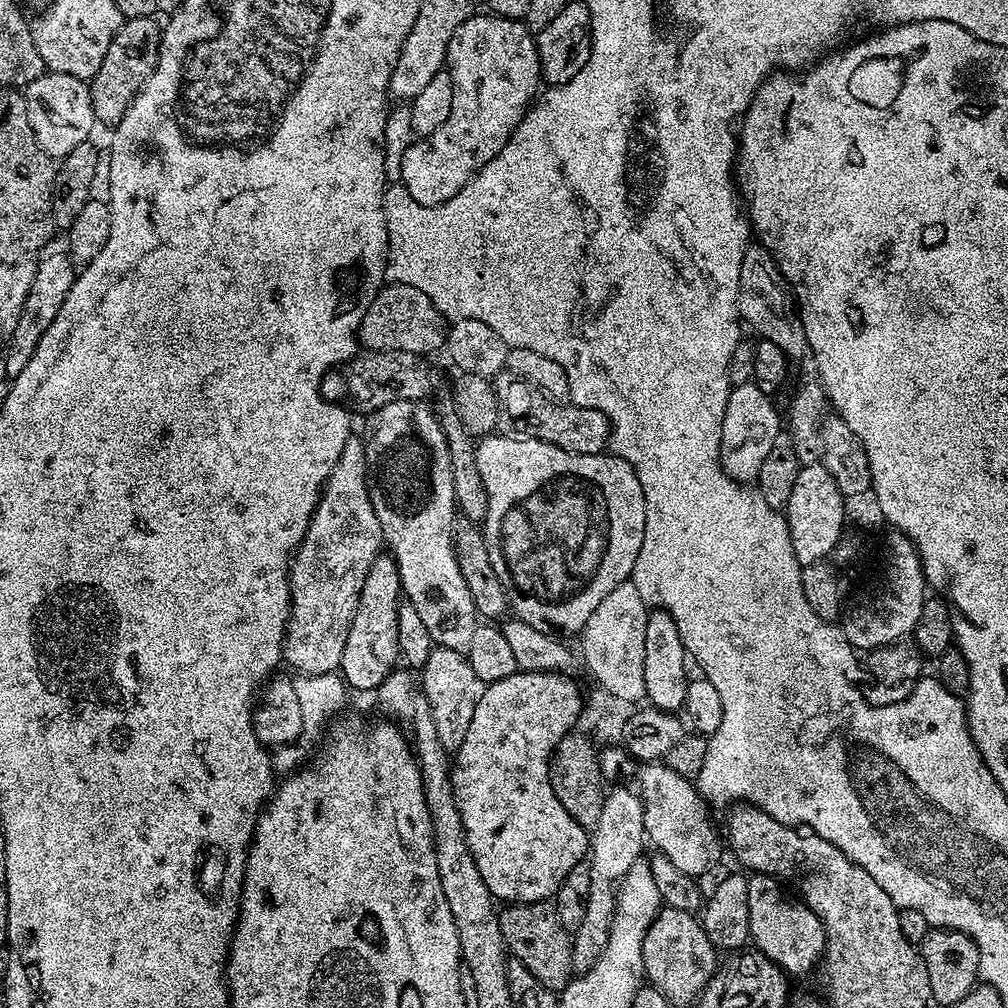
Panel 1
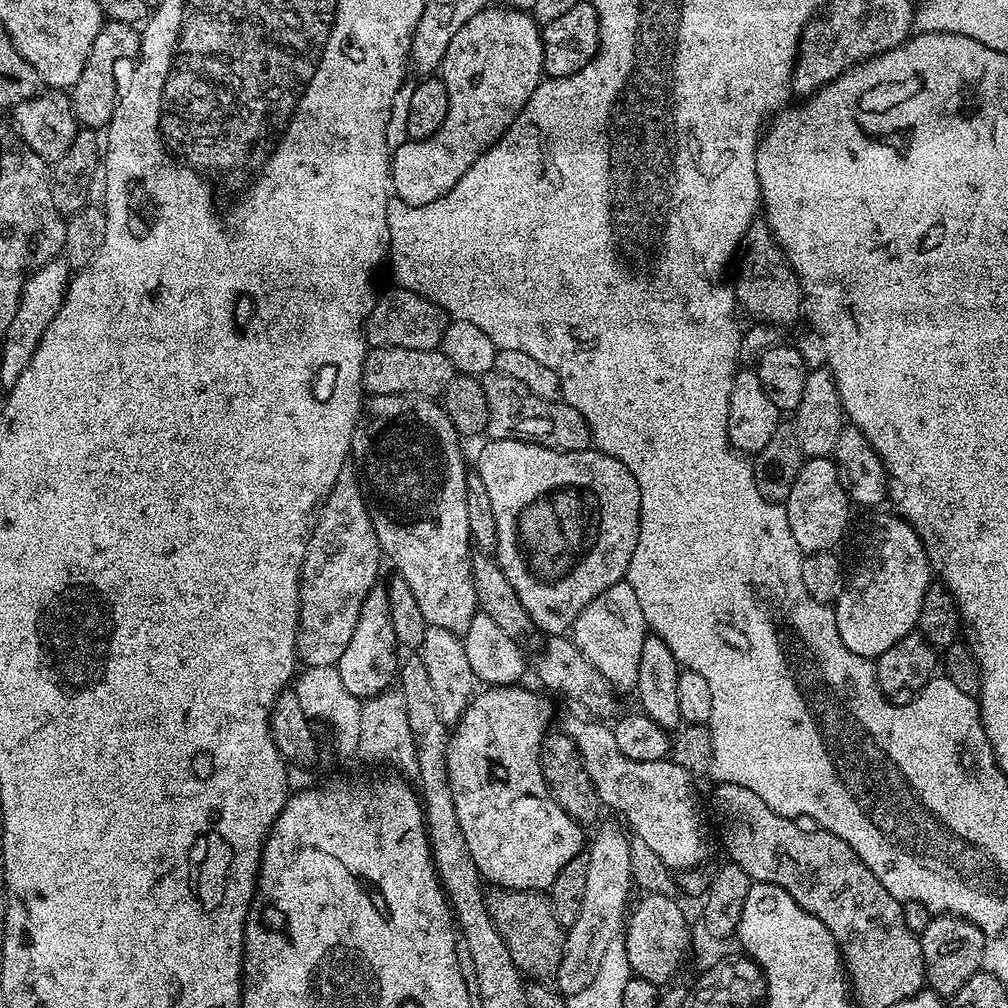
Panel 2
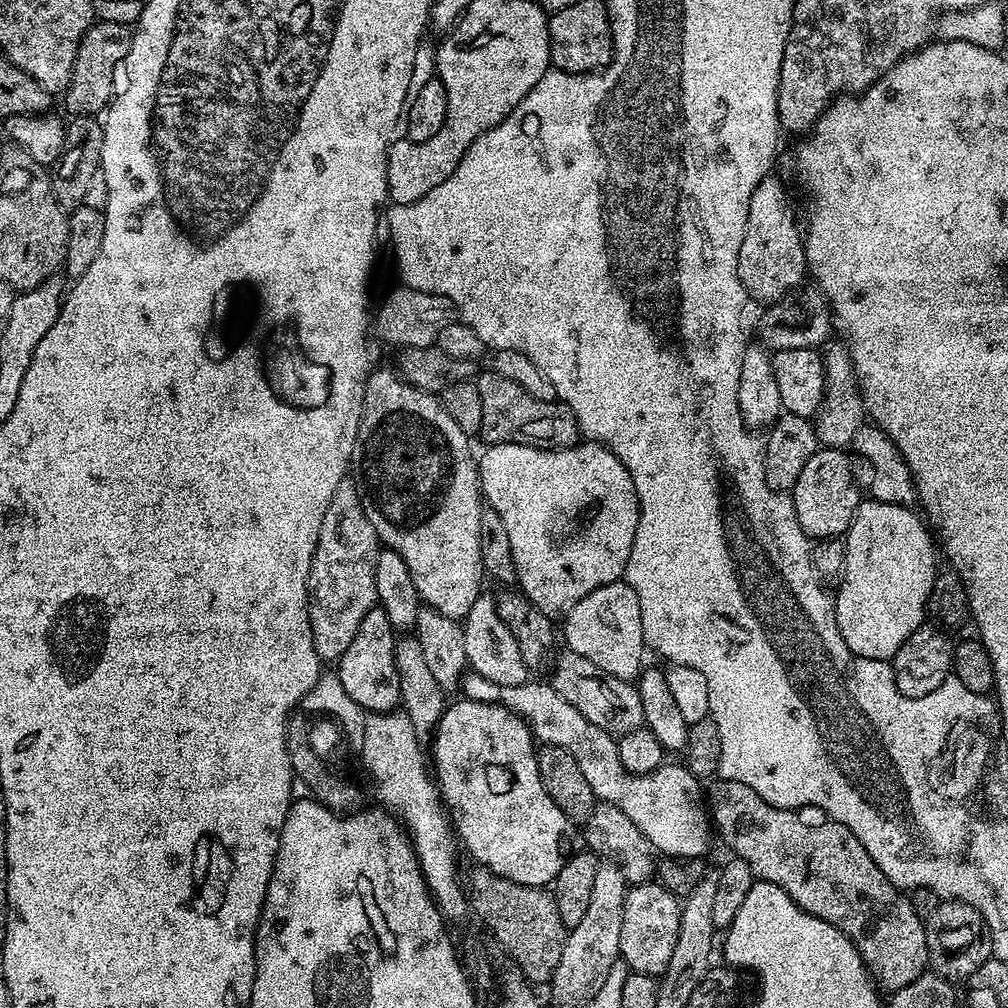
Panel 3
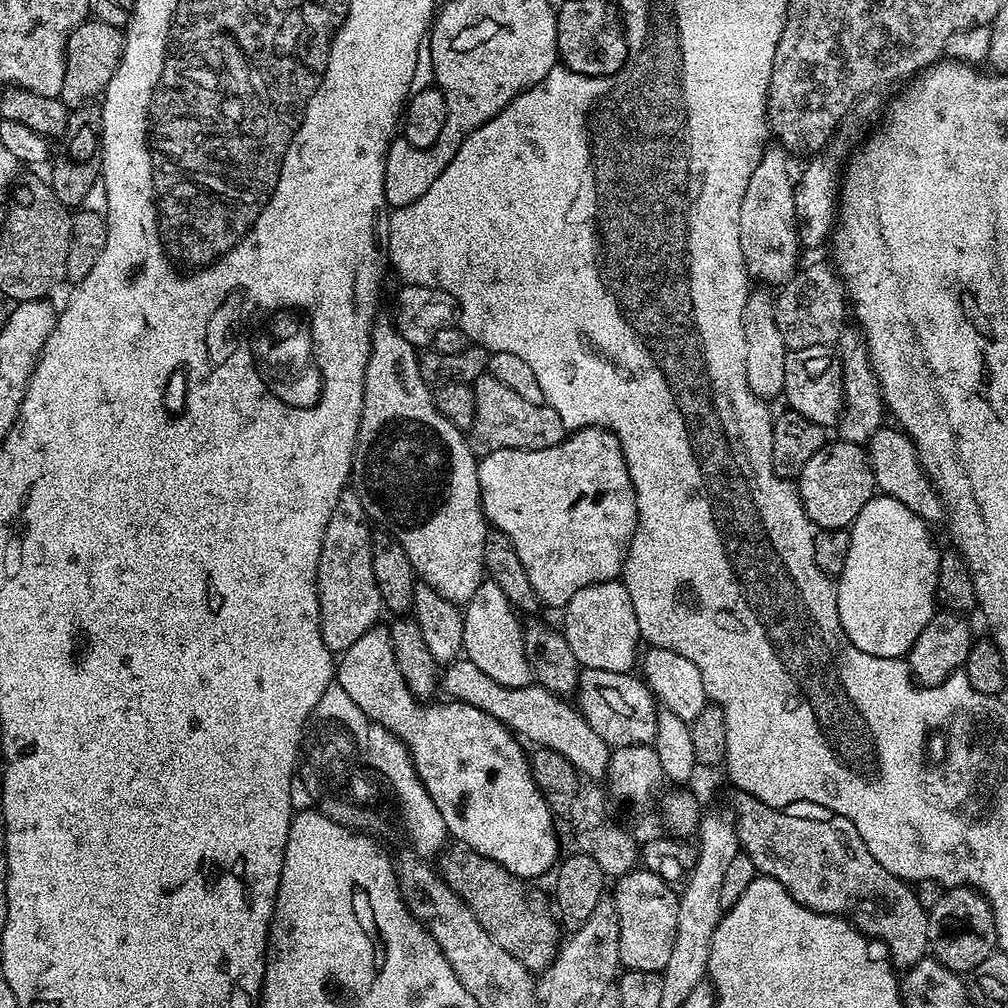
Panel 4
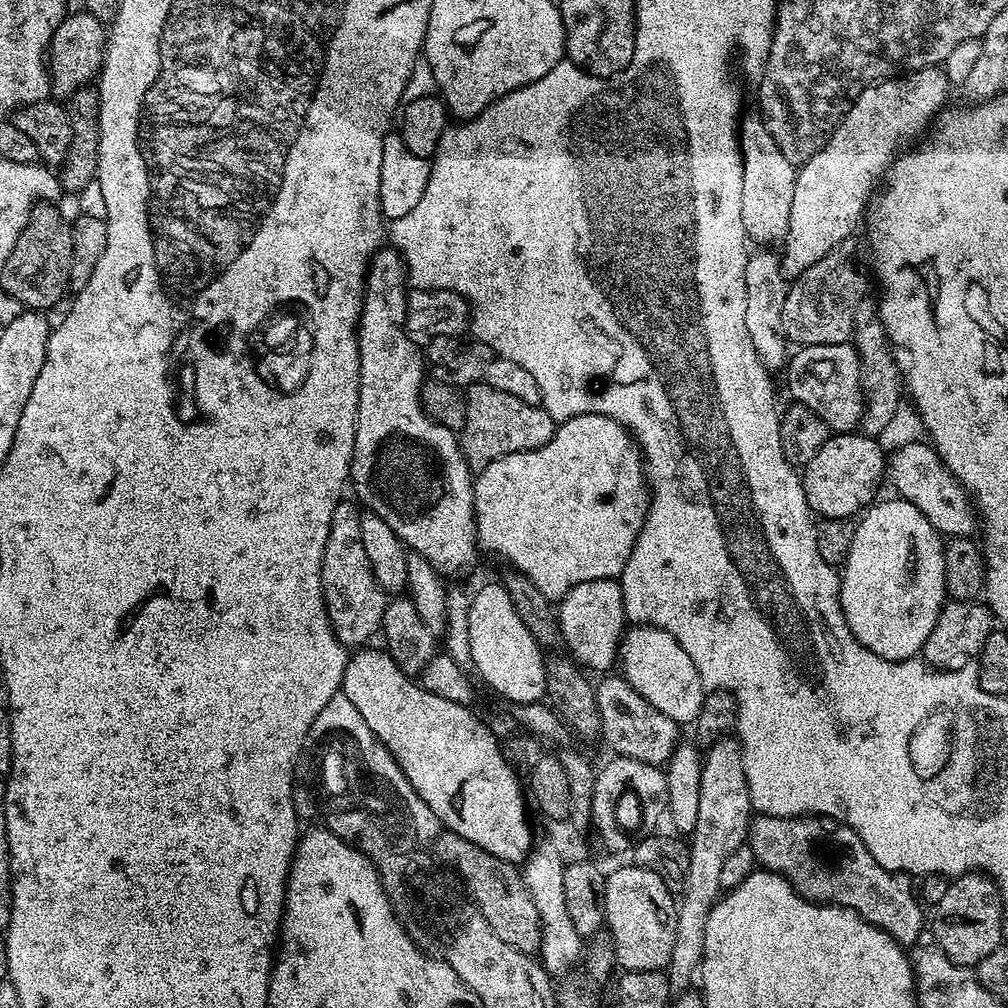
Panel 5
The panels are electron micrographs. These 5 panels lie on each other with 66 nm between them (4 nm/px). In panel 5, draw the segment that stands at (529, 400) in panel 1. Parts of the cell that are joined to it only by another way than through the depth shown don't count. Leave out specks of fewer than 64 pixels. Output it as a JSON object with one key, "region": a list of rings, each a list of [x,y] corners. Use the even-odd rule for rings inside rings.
{"region":[[[483,382],[468,386],[463,395],[466,420],[458,432],[458,439],[468,467],[473,470],[494,462],[499,456],[546,446],[556,433],[558,421],[540,404],[522,402],[522,398],[513,398],[511,394],[496,393]]]}

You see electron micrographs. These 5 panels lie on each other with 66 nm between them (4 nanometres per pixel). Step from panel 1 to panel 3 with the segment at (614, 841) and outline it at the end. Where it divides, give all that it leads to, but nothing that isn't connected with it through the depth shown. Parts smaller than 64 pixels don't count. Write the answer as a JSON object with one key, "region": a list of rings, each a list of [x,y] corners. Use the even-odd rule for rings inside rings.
{"region":[[[604,863],[597,867],[594,874],[594,887],[590,889],[590,903],[586,905],[586,915],[582,922],[578,922],[578,926],[574,926],[564,937],[562,958],[550,981],[553,994],[564,1004],[579,1005],[587,1000],[597,992],[606,974],[618,962],[624,895],[628,893],[630,884],[625,879],[619,863]]]}

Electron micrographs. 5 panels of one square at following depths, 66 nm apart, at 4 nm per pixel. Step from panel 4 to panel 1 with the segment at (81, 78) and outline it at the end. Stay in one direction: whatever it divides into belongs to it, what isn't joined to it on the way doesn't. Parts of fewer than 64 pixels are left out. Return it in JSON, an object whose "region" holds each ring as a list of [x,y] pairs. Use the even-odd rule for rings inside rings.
{"region":[[[151,16],[125,19],[111,39],[107,58],[90,82],[92,105],[101,125],[115,126],[124,117],[125,110],[140,92],[144,80],[156,69],[162,31],[161,23],[156,21]]]}

